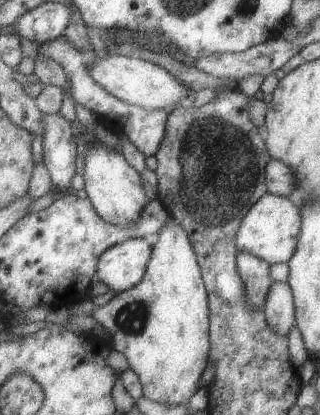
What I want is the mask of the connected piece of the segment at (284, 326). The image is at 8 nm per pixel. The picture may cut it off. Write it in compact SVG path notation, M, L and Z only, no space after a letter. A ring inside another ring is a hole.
M273 280L263 310L266 321L277 334L287 336L291 327L297 325L293 293L287 283Z

